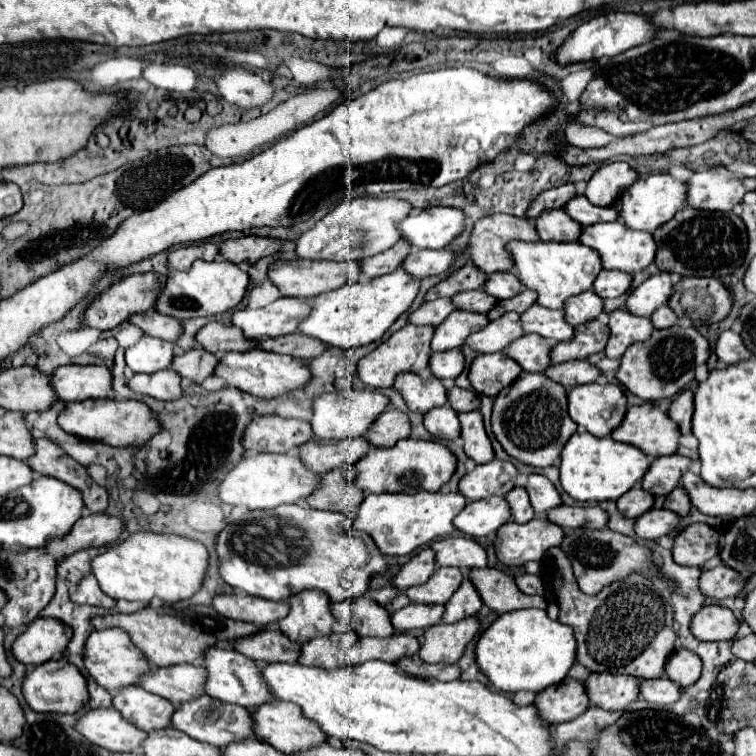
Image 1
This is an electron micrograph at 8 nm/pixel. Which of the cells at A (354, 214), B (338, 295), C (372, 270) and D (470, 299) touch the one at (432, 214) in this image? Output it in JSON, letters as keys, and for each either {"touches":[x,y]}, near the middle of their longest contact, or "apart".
{"A":{"touches":[400,220]},"B":"apart","C":{"touches":[407,241]},"D":"apart"}

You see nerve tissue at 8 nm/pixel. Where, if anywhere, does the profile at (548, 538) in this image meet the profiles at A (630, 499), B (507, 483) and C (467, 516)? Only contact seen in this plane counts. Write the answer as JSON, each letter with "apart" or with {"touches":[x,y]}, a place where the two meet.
{"A":"apart","B":"apart","C":{"touches":[501,527]}}

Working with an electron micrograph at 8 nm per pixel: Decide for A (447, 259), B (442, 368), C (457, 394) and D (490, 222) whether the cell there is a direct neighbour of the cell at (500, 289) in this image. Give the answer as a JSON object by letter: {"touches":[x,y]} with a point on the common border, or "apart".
{"A":"apart","B":"apart","C":"apart","D":{"touches":[501,271]}}

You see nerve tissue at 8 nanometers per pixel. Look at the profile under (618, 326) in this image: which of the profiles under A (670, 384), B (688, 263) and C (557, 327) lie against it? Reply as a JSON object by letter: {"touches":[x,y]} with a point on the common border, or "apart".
{"A":{"touches":[635,343]},"B":"apart","C":"apart"}

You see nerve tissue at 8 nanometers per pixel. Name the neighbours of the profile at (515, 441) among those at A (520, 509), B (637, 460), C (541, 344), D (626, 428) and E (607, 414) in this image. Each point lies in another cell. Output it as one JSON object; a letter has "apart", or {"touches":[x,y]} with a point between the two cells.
{"A":"apart","B":{"touches":[564,446]},"C":{"touches":[534,372]},"D":"apart","E":{"touches":[568,412]}}

